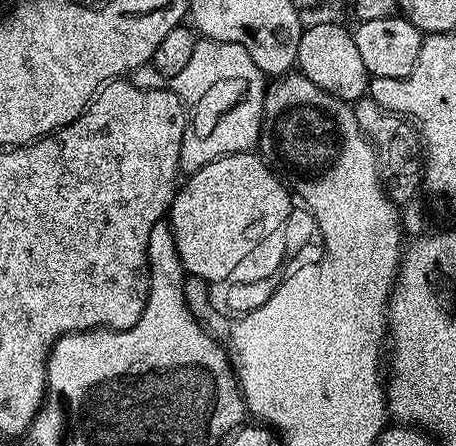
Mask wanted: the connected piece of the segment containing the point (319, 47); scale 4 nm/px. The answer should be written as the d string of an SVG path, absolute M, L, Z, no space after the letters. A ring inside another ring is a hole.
M327 21L320 25L308 24L304 28L297 47L297 69L313 83L317 83L317 87L348 103L358 101L369 89L369 74L365 62L361 60L361 51L357 51L352 30L330 25Z

